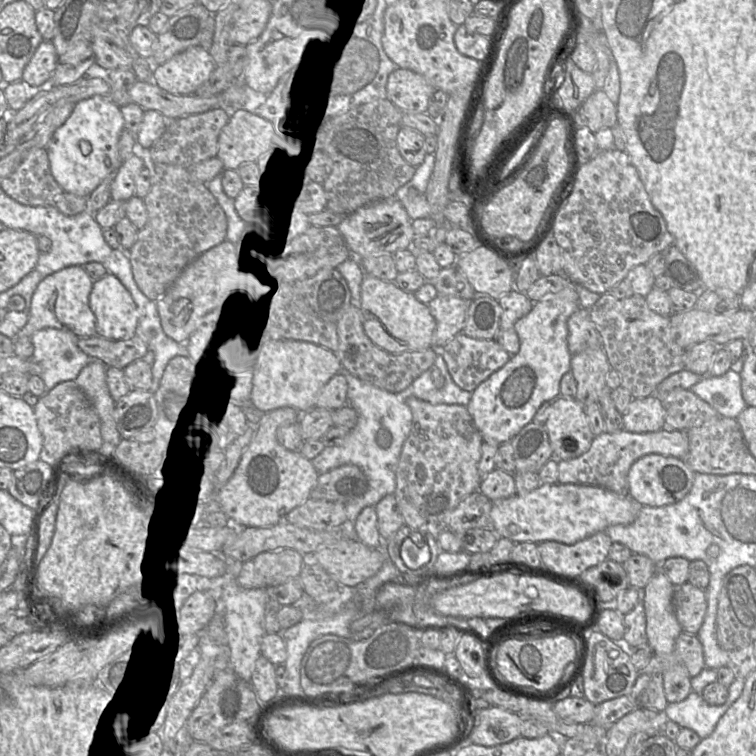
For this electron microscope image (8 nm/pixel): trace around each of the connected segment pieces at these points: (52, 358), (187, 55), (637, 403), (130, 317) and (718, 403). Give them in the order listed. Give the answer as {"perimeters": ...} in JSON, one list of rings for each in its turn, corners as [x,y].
{"perimeters":[[[[55,328],[41,329],[31,336],[31,341],[34,346],[32,360],[38,365],[38,375],[42,378],[45,383],[45,392],[50,391],[52,388],[54,388],[57,384],[61,382],[75,380],[78,377],[80,371],[87,364],[89,364],[92,360],[97,360],[92,359],[78,347],[78,340],[79,337],[73,334],[72,332],[63,331]]],[[[192,46],[161,65],[154,66],[155,83],[175,95],[192,95],[216,68],[210,53],[201,46]]],[[[658,395],[633,398],[623,413],[623,427],[633,433],[656,432],[666,427],[665,413]]],[[[113,274],[94,281],[89,297],[96,317],[96,334],[108,340],[128,340],[135,335],[138,310],[132,295]]],[[[731,369],[721,376],[707,375],[702,377],[690,390],[712,406],[720,416],[737,419],[747,406],[742,397],[741,376]]]]}

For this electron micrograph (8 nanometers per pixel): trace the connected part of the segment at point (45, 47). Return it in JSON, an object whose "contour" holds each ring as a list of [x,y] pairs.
{"contour":[[[42,40],[24,68],[21,80],[31,89],[43,88],[50,83],[57,63],[58,55],[52,41]]]}

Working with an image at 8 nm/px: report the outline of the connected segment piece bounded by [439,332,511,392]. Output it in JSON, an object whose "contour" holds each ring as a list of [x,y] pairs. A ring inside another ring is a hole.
{"contour":[[[462,332],[446,343],[439,353],[454,382],[470,392],[511,358],[495,339],[474,339]]]}

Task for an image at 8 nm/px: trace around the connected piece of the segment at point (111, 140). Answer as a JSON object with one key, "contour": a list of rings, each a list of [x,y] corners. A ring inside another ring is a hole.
{"contour":[[[93,96],[75,105],[70,117],[55,131],[46,147],[51,173],[64,192],[88,197],[110,173],[118,170],[121,166],[118,141],[123,130],[124,117],[121,107],[109,97]]]}

